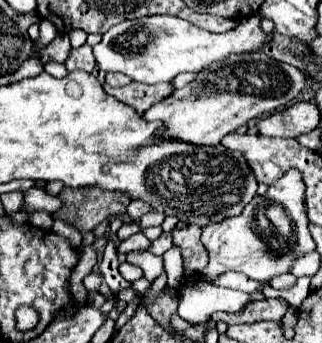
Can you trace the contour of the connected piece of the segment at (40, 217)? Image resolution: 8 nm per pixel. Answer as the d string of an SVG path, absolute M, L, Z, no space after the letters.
M33 212L33 214L29 216L29 220L31 220L31 226L41 228L41 230L45 230L45 232L49 232L49 230L51 230L51 224L53 224L49 212Z

